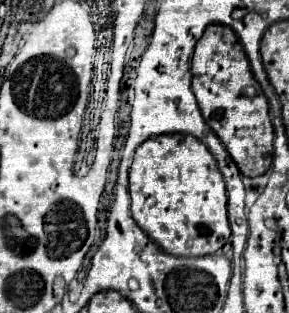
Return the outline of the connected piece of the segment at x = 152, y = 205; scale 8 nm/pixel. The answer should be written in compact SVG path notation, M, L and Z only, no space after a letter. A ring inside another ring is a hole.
M159 135L137 151L129 171L131 213L137 225L163 251L199 257L219 251L231 235L225 183L209 149L191 135Z

